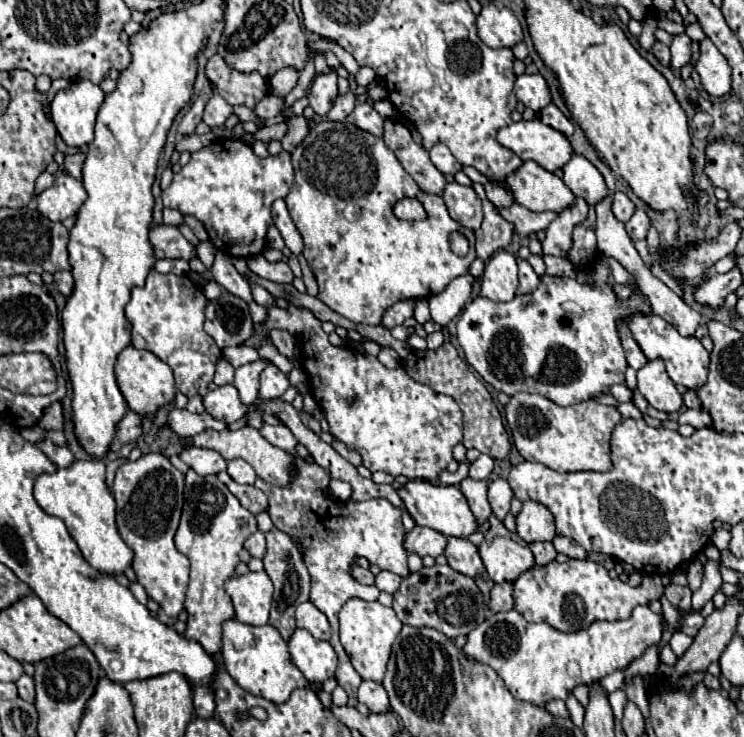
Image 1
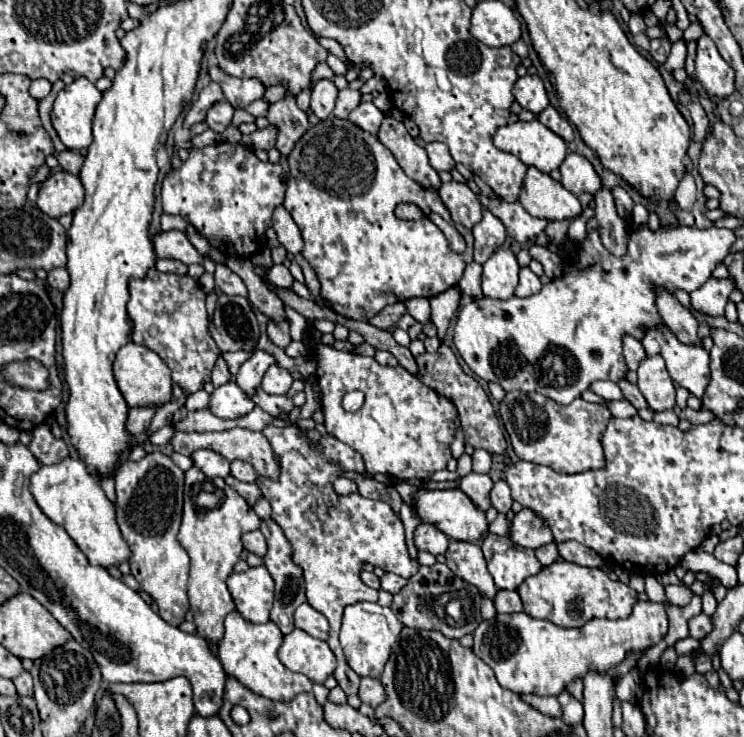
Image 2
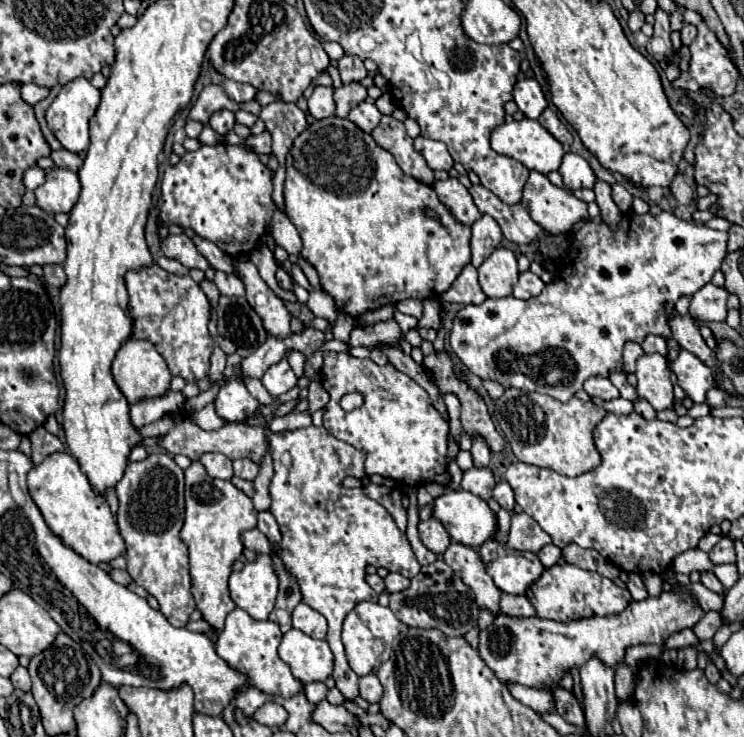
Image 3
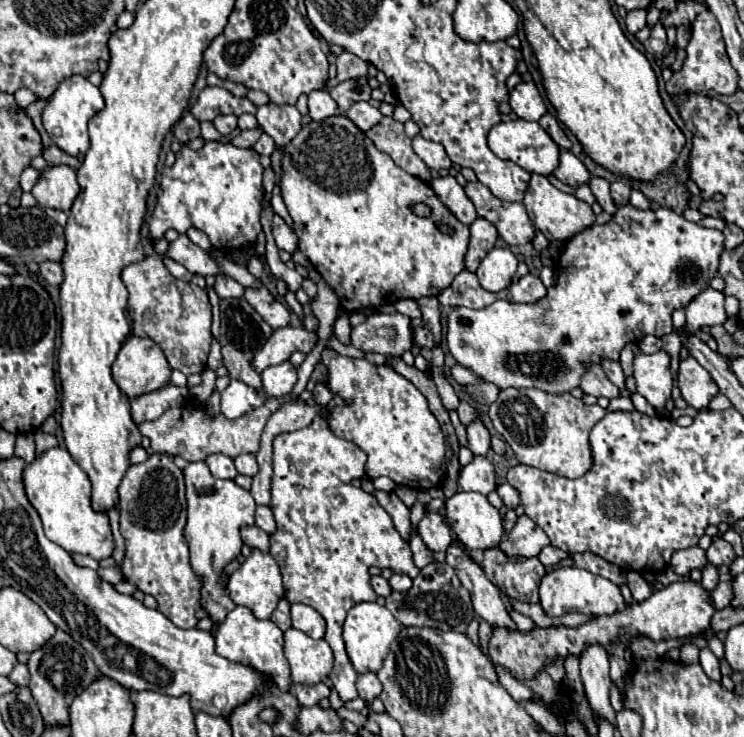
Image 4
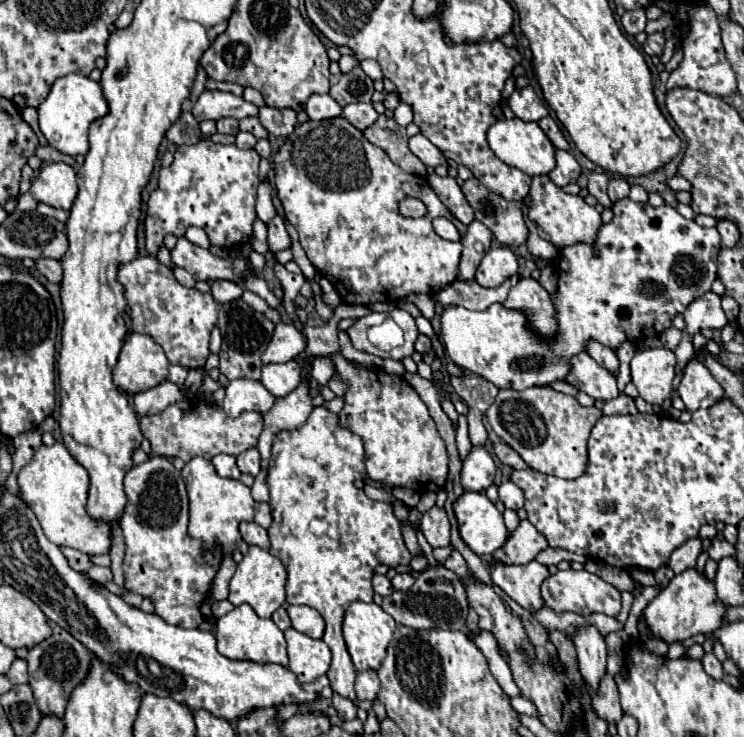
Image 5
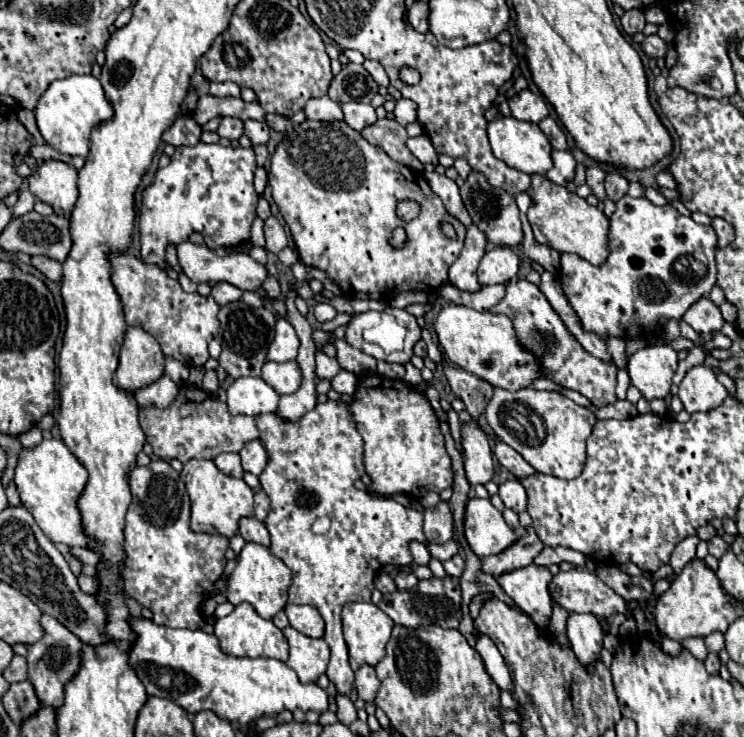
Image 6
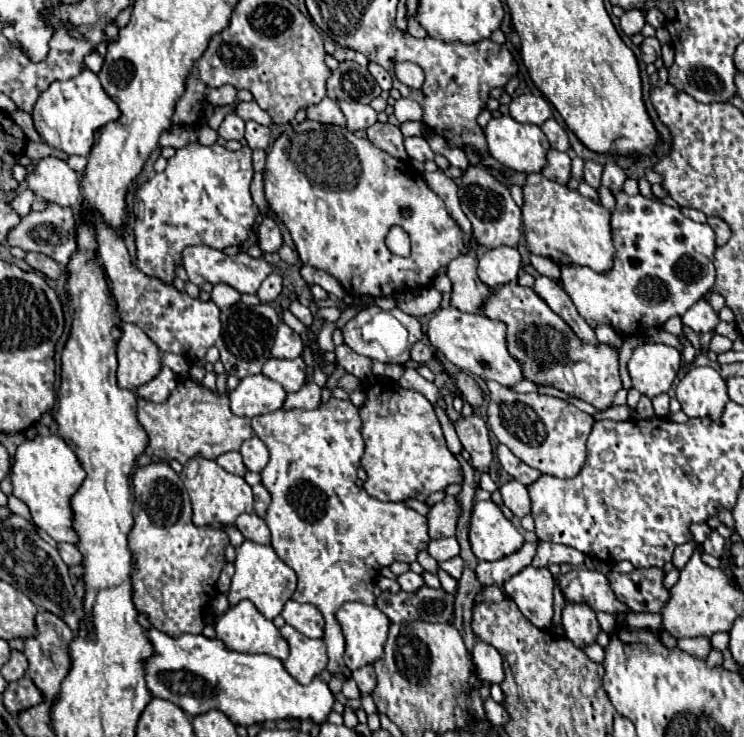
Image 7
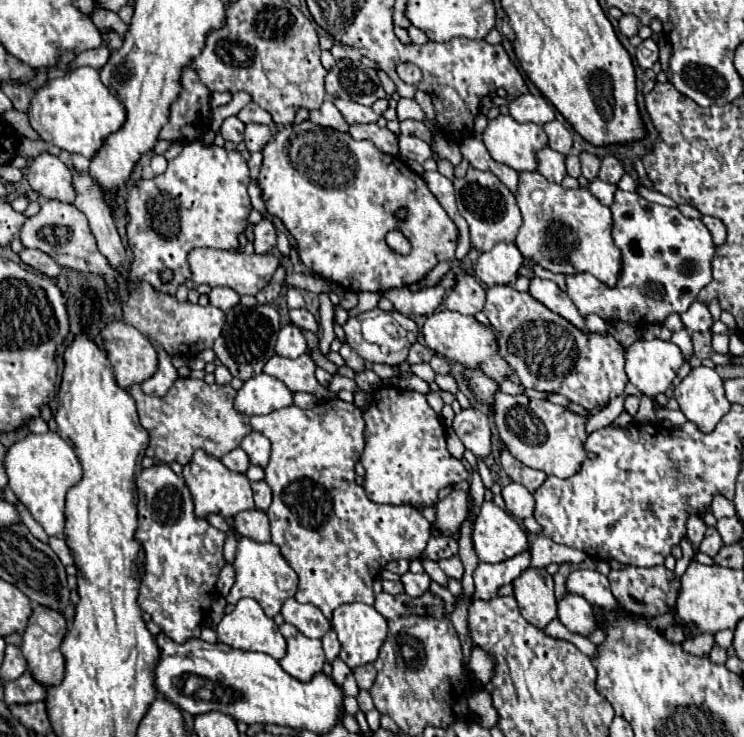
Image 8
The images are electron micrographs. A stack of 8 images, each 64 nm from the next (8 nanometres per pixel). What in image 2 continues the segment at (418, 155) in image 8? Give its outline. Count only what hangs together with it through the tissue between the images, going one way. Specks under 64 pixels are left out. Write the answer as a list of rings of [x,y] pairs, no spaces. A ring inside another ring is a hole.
[[[417,137],[415,141],[428,152],[428,158],[430,158],[430,164],[432,164],[434,170],[438,170],[438,172],[442,172],[442,170],[450,172],[450,170],[456,166],[456,162],[452,160],[452,156],[450,156],[446,144],[442,144],[442,142],[424,144],[424,141],[420,137]]]

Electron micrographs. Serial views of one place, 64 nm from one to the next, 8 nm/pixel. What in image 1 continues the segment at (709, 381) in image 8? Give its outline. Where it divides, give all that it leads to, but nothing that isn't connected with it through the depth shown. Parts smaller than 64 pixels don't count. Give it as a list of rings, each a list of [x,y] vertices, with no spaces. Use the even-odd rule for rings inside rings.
[[[636,312],[628,316],[628,328],[648,360],[656,360],[656,358],[664,360],[666,372],[674,384],[682,384],[690,390],[696,390],[706,382],[710,354],[704,350],[702,342],[696,336],[682,336],[672,324],[668,324],[664,318],[660,318],[654,312]]]

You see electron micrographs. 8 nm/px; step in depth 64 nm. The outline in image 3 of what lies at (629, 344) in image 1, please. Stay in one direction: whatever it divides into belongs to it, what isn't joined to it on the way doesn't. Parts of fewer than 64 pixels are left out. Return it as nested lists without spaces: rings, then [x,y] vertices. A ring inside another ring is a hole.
[[[628,342],[624,344],[624,372],[634,372],[636,370],[636,360],[644,354],[644,350],[640,348],[640,344],[636,342]]]

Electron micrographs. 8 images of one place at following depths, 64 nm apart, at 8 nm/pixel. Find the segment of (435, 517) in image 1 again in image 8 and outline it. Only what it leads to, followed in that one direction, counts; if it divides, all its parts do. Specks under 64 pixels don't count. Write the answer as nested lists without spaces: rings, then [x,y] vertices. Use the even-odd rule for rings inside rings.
[[[484,502],[472,526],[474,552],[482,562],[502,562],[528,550],[526,530],[494,502]]]

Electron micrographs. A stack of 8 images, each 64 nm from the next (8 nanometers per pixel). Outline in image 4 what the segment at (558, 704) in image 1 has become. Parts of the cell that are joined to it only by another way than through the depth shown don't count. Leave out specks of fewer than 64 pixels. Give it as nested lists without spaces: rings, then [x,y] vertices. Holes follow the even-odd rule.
[[[496,666],[496,672],[498,672],[498,678],[500,678],[500,684],[508,690],[508,694],[516,700],[516,702],[538,702],[536,696],[532,696],[532,690],[528,686],[524,686],[522,682],[518,682],[514,676],[510,676],[504,668]]]

